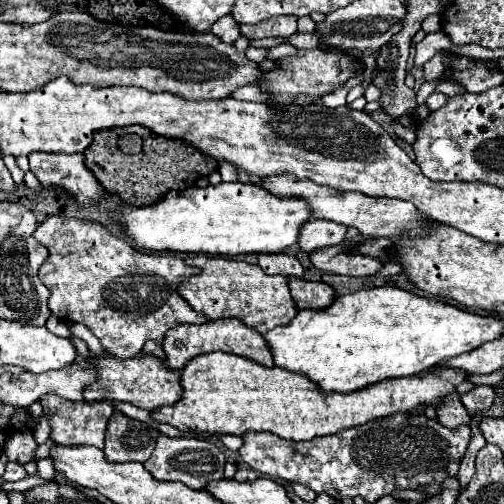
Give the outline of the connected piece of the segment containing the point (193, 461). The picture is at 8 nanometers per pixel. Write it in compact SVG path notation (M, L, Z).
M159 436L157 446L151 454L151 458L143 464L155 480L167 480L167 482L183 482L185 486L193 490L203 490L207 482L221 480L223 478L223 466L225 466L225 454L211 442L201 440L201 438L191 438L191 436L181 436L181 438L169 438L169 436Z

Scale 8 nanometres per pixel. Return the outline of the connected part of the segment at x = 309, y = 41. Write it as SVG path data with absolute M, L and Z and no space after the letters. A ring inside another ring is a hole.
M295 32L291 38L287 38L287 44L295 46L295 48L317 48L319 46L319 34L303 34L303 32Z

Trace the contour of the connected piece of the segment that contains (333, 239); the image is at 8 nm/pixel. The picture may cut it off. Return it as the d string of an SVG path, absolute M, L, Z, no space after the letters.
M311 218L311 222L303 224L303 230L299 230L299 246L307 252L325 246L335 246L345 238L345 232L347 228L337 222Z

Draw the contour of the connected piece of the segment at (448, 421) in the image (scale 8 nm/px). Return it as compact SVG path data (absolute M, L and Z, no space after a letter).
M447 394L447 398L437 406L437 420L445 428L457 428L461 424L469 424L471 416L467 414L459 394Z

